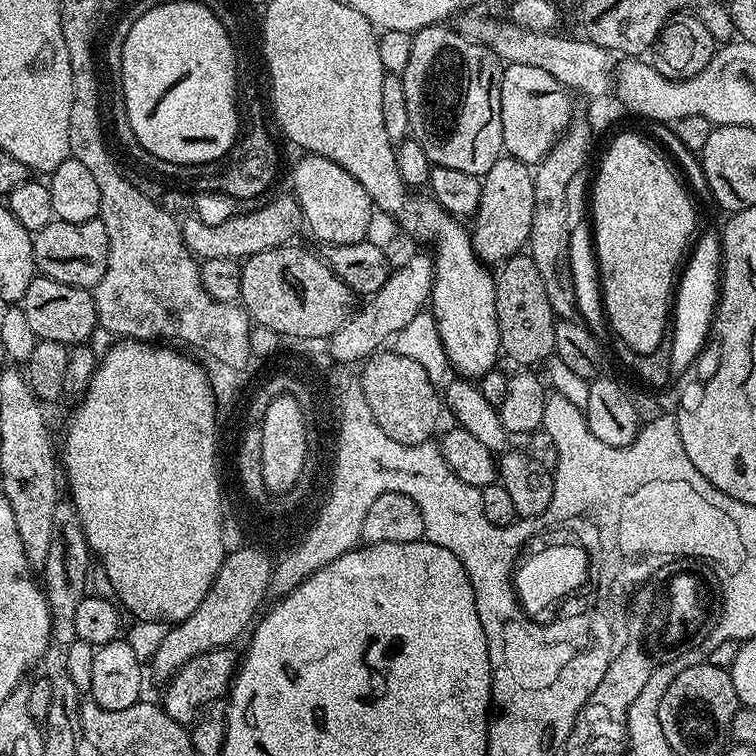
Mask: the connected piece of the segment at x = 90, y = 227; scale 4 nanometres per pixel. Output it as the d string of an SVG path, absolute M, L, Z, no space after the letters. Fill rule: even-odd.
M53 218L49 224L42 226L42 230L38 230L32 237L32 249L34 250L34 258L36 259L36 271L41 276L49 276L58 282L66 282L66 286L78 286L79 288L93 289L98 282L102 282L102 274L106 274L106 266L108 265L108 239L106 238L106 226L98 218L90 222L66 222L65 220L57 220Z

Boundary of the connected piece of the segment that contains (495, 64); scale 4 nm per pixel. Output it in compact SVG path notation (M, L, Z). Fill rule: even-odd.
M448 26L424 28L412 38L410 62L406 62L406 70L402 73L406 86L406 110L410 110L410 136L418 141L422 150L426 150L435 167L450 166L450 170L462 170L483 178L504 152L500 113L502 61L492 49L467 40L459 31L452 29L451 32L444 27Z

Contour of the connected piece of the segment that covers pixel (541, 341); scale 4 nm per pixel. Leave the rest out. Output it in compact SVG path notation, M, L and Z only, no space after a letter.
M517 254L499 265L496 277L496 317L500 335L500 351L509 356L516 366L543 365L555 353L555 328L558 317L546 298L546 285L534 258L527 254Z

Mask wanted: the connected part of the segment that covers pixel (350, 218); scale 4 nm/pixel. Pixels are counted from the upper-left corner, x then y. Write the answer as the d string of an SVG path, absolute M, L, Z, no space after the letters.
M304 154L301 157L301 160L296 164L296 169L292 172L290 192L300 203L300 214L307 231L309 228L318 239L325 240L325 245L328 246L353 244L365 239L369 235L368 227L372 224L374 205L372 199L366 194L366 190L362 190L362 182L358 182L358 178L354 178L354 174L342 170L342 166L338 166L338 162L334 162L330 158L322 158L311 154Z

